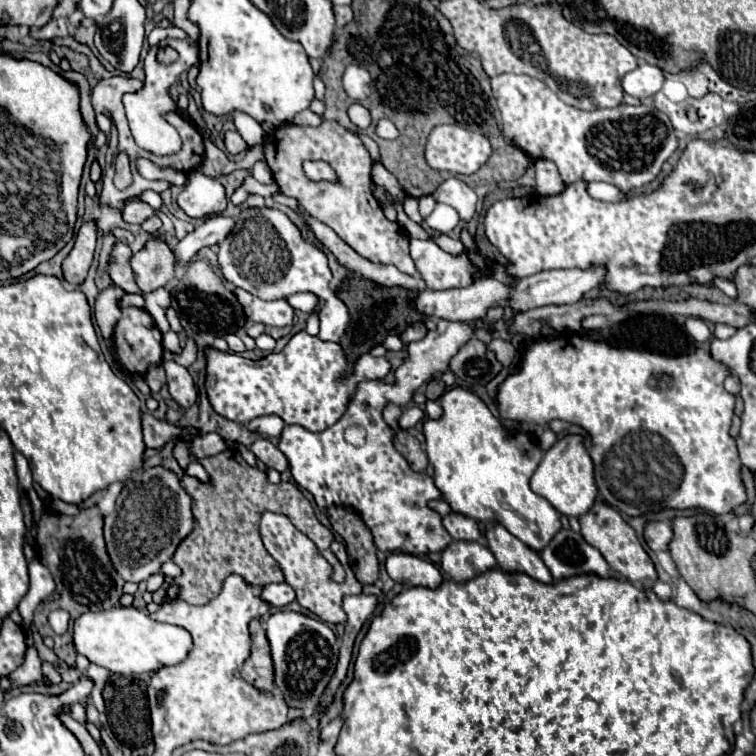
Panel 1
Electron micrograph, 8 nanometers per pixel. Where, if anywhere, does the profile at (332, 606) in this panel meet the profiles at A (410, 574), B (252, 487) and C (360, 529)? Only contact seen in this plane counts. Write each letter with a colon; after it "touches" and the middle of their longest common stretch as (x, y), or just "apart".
A: apart
B: touches (310, 539)
C: touches (351, 567)

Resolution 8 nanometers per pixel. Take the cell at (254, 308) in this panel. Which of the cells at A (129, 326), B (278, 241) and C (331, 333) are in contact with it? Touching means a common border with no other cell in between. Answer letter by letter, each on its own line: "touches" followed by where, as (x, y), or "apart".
A: apart
B: touches (259, 296)
C: apart

